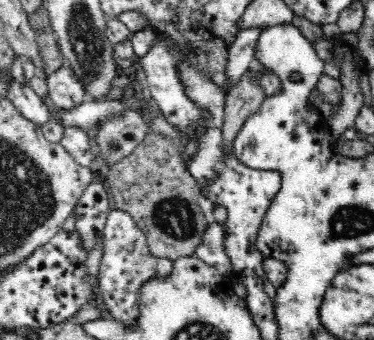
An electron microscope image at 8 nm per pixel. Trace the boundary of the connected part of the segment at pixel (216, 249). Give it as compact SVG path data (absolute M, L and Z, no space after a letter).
M215 222L205 230L205 235L196 249L195 256L217 269L221 274L231 276L231 261L223 250L223 231L225 226Z

